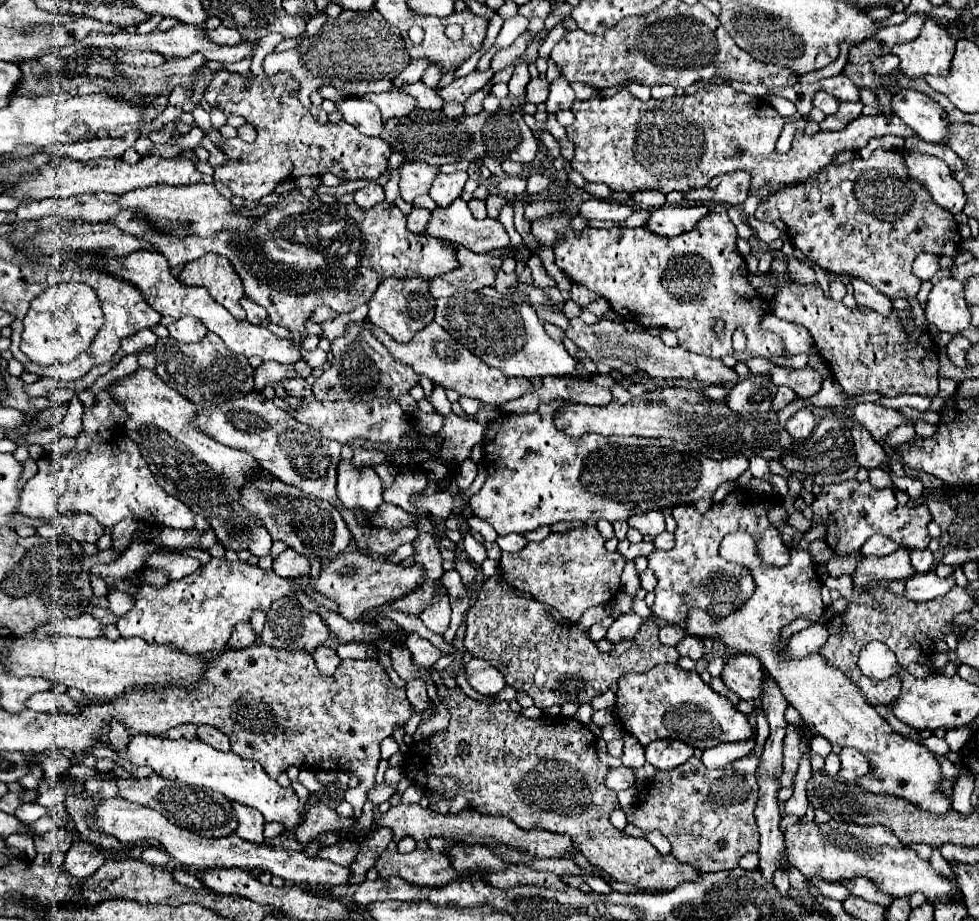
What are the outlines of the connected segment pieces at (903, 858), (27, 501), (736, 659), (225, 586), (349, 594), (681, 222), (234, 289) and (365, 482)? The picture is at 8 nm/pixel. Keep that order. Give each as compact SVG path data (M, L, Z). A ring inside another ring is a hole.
M835 819L827 823L795 823L789 825L783 833L785 839L785 857L781 867L795 867L807 879L819 877L829 883L839 883L843 879L865 877L877 891L907 897L911 893L923 893L927 901L961 901L963 895L957 891L957 883L939 875L929 859L919 857L913 849L903 845L887 827L873 825L861 827L855 823L839 823Z
M109 389L95 395L95 405L83 411L83 432L75 437L77 445L63 457L43 457L37 461L39 471L21 491L19 511L27 517L57 517L65 511L79 511L93 515L103 527L115 525L123 519L135 519L151 525L165 525L169 529L193 531L193 511L163 491L153 479L147 461L141 457L137 445L125 435L125 421L129 415L113 401Z
M731 655L725 659L721 681L741 699L759 699L763 669L753 655Z
M211 559L207 565L201 565L195 573L171 581L169 585L155 589L151 585L139 585L139 593L135 597L133 609L117 621L117 629L121 637L141 637L149 643L171 643L187 653L217 653L227 647L229 635L237 623L247 623L255 611L269 611L273 599L283 595L293 595L291 579L279 577L273 569L263 571L257 565L243 565L239 561L227 563L225 559Z
M353 549L353 551L345 551L345 555L337 557L333 563L325 563L325 567L321 569L321 575L317 579L311 579L307 575L307 577L299 577L297 581L301 583L301 587L313 585L317 591L321 591L331 601L337 603L339 613L345 619L355 621L365 611L379 607L383 603L389 603L389 601L401 597L403 593L407 595L407 593L415 591L423 579L423 573L425 571L421 569L421 565L401 567L401 565L393 565L383 559L373 559L371 555Z
M663 205L651 211L645 229L661 237L675 237L681 235L683 231L691 231L697 225L697 221L707 213L709 209L705 205L695 205L695 207Z
M207 253L197 261L189 261L179 273L179 281L189 287L205 287L235 319L245 319L245 311L239 305L239 299L243 297L243 283L227 257Z
M341 461L337 471L337 497L351 511L365 511L373 517L383 503L381 479L371 467L357 469L349 461Z

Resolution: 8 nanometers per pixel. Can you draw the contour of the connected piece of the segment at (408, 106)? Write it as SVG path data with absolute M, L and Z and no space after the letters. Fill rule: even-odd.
M385 91L385 93L367 93L365 95L367 101L373 101L383 119L391 119L391 117L405 117L409 115L415 107L417 107L417 99L407 95L405 91Z

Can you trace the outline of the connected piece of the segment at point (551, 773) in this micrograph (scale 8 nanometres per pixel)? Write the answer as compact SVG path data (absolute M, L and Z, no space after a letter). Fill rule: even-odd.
M439 685L437 693L441 703L451 713L449 725L441 733L433 733L425 741L413 743L407 753L407 765L403 769L403 775L411 783L421 785L427 795L441 795L443 799L463 795L475 811L505 815L521 829L541 827L553 833L571 835L577 839L581 855L585 855L591 865L599 867L609 879L631 883L637 889L671 891L683 881L701 881L703 873L699 869L679 863L673 855L661 855L649 841L629 837L611 825L609 815L621 805L617 801L617 793L605 785L609 767L599 761L595 735L583 723L563 715L543 715L537 719L529 719L521 713L513 713L507 701L497 701L493 705L473 701L461 687L449 689L445 685ZM461 743L467 743L463 751L459 749Z

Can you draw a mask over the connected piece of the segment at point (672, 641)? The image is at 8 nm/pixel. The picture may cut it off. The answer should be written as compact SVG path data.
M663 625L661 629L659 629L659 641L663 643L663 645L677 645L681 639L685 637L685 631L683 631L683 627L679 627L679 625Z

